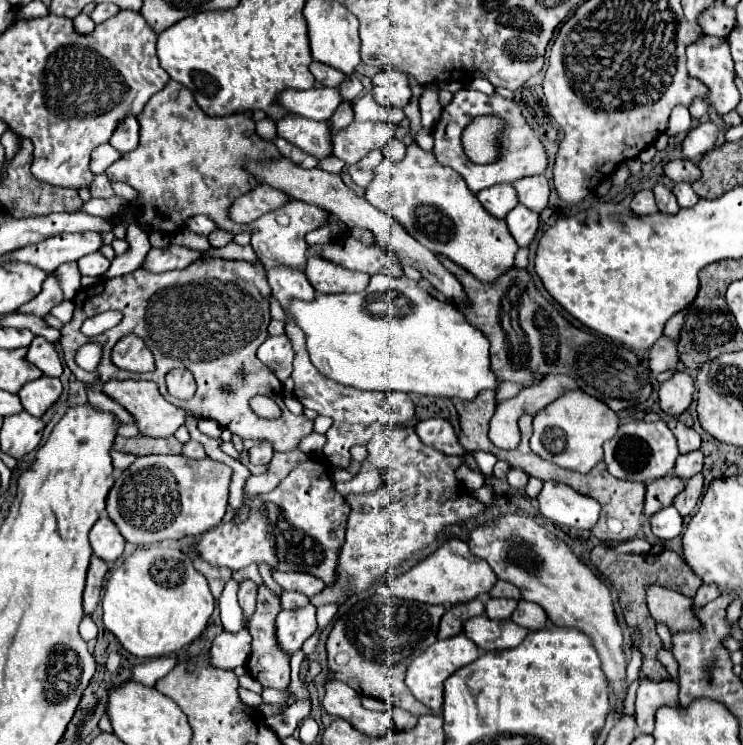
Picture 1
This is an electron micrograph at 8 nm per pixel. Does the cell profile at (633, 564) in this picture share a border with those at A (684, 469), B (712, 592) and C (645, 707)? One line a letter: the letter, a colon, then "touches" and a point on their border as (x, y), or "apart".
A: apart
B: touches (696, 590)
C: touches (652, 678)

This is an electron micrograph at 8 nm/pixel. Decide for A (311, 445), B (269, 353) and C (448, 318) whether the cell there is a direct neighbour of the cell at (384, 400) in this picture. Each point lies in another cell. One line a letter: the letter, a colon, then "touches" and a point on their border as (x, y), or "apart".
A: touches (324, 444)
B: touches (293, 352)
C: touches (331, 378)

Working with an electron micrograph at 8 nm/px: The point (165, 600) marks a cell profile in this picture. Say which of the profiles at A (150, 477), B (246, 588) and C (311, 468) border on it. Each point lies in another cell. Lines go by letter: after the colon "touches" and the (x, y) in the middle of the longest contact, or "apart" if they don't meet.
A: touches (153, 545)
B: apart
C: touches (188, 556)

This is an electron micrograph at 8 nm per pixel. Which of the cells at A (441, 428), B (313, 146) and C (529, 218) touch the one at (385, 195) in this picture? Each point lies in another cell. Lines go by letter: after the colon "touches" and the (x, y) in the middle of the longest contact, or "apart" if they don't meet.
A: apart
B: apart
C: touches (511, 233)

